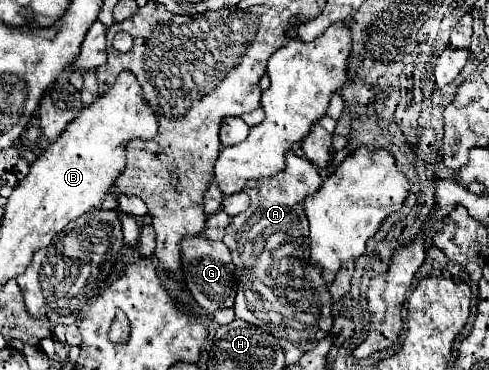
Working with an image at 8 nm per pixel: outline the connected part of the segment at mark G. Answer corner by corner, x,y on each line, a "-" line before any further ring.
203,234
185,236
181,240
181,272
185,276
187,286
191,288
191,296
197,304
207,310
215,312
217,308
229,308
235,300
235,264
231,262
231,252
225,248
223,242
207,240

